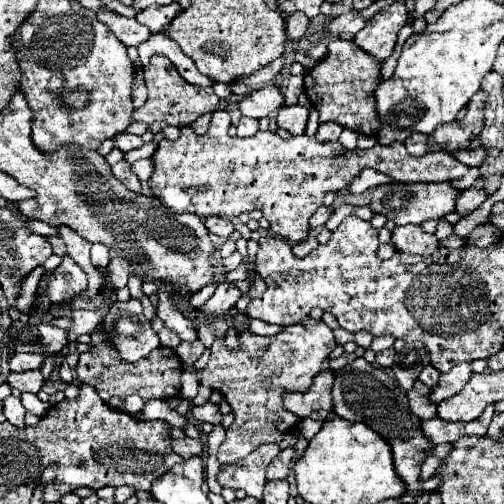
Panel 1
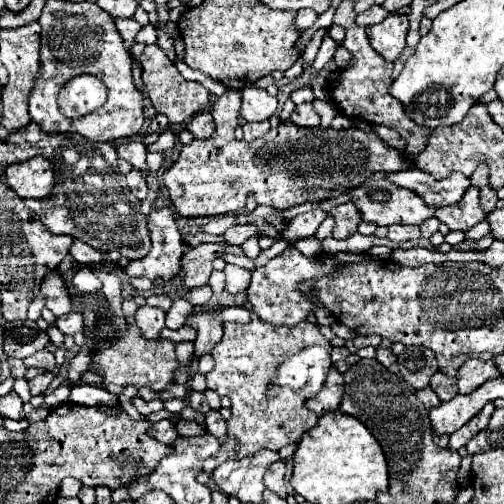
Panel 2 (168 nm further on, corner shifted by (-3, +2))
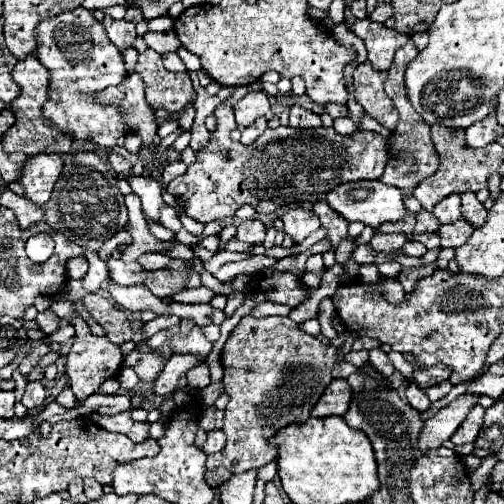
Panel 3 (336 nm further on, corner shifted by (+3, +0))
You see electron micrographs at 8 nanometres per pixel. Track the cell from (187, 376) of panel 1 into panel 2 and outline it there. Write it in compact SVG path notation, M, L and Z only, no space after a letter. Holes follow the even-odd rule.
M180 342L176 346L176 358L178 358L180 366L190 366L192 356L194 356L194 344L192 342Z

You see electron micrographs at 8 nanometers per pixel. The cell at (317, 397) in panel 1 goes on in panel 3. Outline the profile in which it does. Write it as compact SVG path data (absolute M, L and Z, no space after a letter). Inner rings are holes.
M332 380L332 384L326 388L322 398L312 410L314 418L326 418L326 416L344 416L352 400L352 388L346 380Z

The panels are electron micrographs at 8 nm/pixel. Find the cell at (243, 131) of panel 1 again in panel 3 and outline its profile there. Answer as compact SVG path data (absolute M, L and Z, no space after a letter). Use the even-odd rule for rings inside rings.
M260 116L254 124L250 124L248 128L242 130L242 138L240 138L240 142L242 142L242 144L252 144L264 130L266 130L266 118Z

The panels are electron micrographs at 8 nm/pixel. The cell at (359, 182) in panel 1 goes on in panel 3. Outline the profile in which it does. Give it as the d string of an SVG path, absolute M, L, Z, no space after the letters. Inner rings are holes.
M448 196L446 200L438 202L434 212L432 212L440 224L452 224L456 220L460 220L460 196Z

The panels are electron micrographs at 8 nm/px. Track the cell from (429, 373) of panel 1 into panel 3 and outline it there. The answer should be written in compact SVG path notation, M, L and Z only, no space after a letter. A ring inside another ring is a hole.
M446 380L446 382L440 382L440 384L436 384L436 386L430 386L430 388L426 390L426 394L428 394L428 398L430 398L432 402L436 402L436 400L444 398L444 396L450 392L450 388L452 388L452 384Z

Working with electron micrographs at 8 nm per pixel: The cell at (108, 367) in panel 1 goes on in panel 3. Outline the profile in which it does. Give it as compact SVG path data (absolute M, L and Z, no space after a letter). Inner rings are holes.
M150 352L150 354L146 354L144 358L146 358L146 360L144 360L144 362L138 362L138 364L134 366L134 370L136 370L136 374L140 376L142 382L154 382L154 380L158 378L160 370L164 368L166 360L164 360L160 354L156 354L156 352Z

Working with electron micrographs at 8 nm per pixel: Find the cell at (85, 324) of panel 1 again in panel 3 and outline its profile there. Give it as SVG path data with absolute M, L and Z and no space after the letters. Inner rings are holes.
M50 310L38 312L38 316L36 316L34 320L36 320L38 328L40 328L42 332L46 332L46 334L56 332L56 328L58 328L58 316L54 316L54 312L50 312Z

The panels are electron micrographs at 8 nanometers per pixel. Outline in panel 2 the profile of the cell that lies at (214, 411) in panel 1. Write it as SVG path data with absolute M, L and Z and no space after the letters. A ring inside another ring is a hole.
M210 410L210 412L206 414L206 430L208 430L212 436L216 436L220 444L226 440L226 422L224 422L224 418L220 416L218 410Z

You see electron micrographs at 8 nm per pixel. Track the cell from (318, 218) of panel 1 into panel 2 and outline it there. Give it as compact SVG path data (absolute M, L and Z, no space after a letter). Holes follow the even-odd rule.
M312 210L312 212L306 212L306 214L300 214L296 218L290 220L290 226L286 230L282 230L280 234L284 238L310 238L316 234L318 226L322 224L322 220L326 218L326 212L324 210Z

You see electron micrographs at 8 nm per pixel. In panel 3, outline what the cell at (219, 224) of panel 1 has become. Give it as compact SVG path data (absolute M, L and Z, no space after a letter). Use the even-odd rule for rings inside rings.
M244 220L238 226L236 238L242 242L252 242L252 244L262 244L266 236L266 226L260 220Z

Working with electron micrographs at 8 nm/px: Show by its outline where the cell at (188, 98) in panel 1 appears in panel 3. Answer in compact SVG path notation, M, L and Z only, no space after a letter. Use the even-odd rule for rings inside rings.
M150 48L138 54L136 72L146 86L146 100L152 108L166 108L168 112L180 112L194 100L194 88L188 72L168 72L162 64L162 56Z

